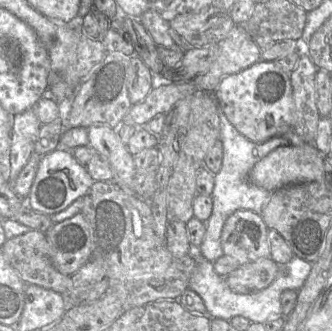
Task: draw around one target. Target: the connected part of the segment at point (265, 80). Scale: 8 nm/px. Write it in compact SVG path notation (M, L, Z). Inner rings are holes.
M260 60L239 73L224 77L214 93L230 124L255 144L294 129L290 74L277 61Z

